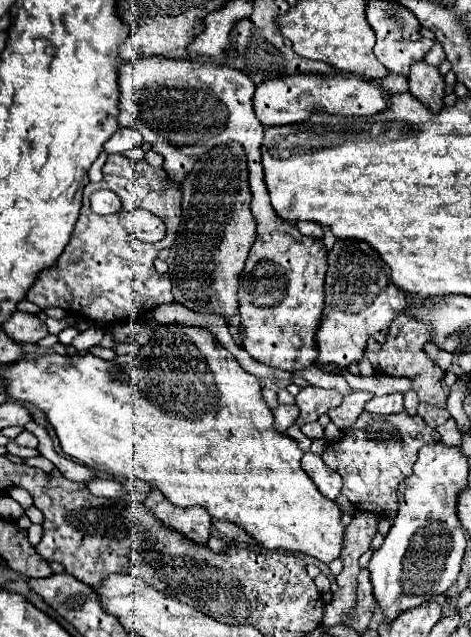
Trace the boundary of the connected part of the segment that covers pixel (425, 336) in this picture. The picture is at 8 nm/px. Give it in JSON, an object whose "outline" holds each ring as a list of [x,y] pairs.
{"outline":[[[406,308],[392,324],[388,330],[388,338],[384,344],[376,342],[370,338],[368,344],[368,360],[372,362],[374,370],[380,374],[390,374],[390,376],[408,376],[414,380],[414,390],[418,392],[420,400],[446,408],[446,392],[442,388],[442,378],[444,370],[440,370],[424,352],[424,344],[430,342],[430,328],[426,324],[418,324],[414,316],[410,316],[410,310]]]}

